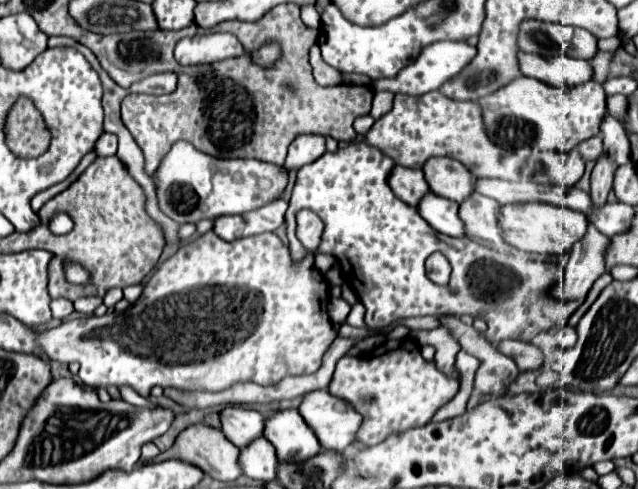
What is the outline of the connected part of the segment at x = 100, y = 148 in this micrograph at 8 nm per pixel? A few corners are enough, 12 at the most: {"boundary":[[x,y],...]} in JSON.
{"boundary":[[102,134],[94,150],[98,156],[113,156],[118,139],[114,134]]}

